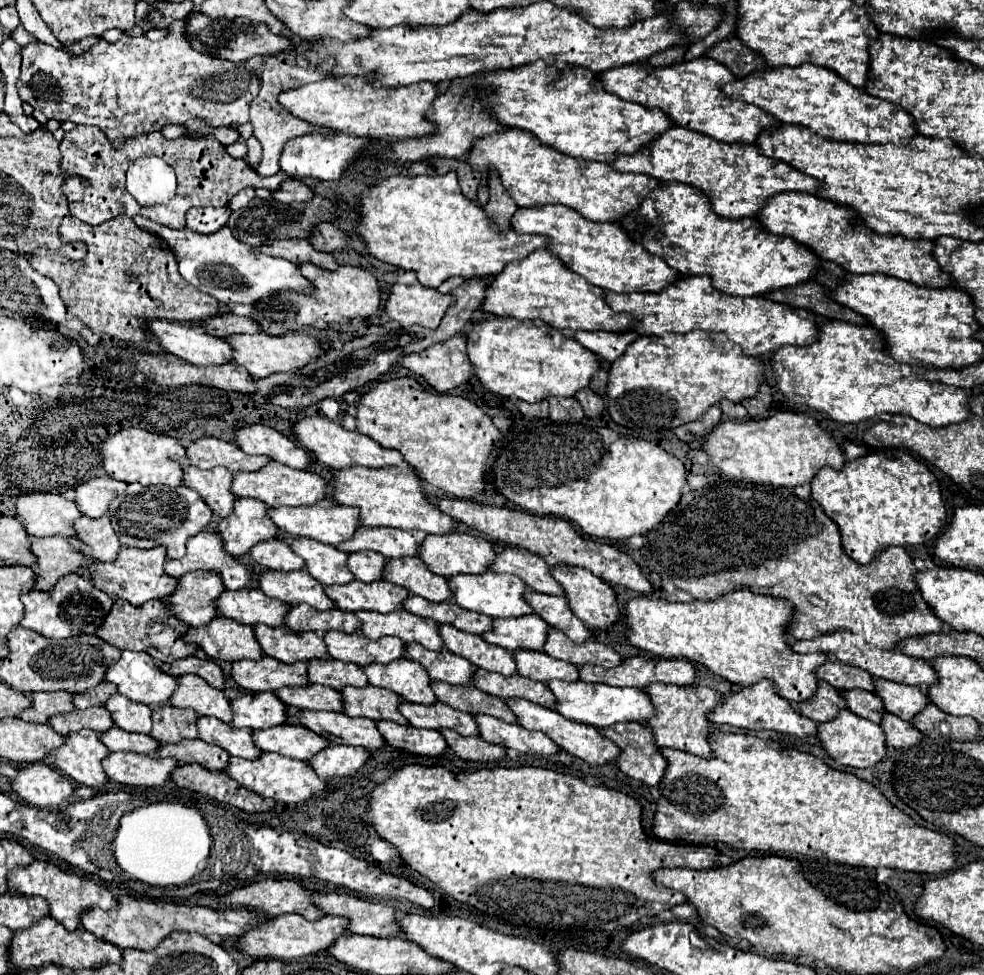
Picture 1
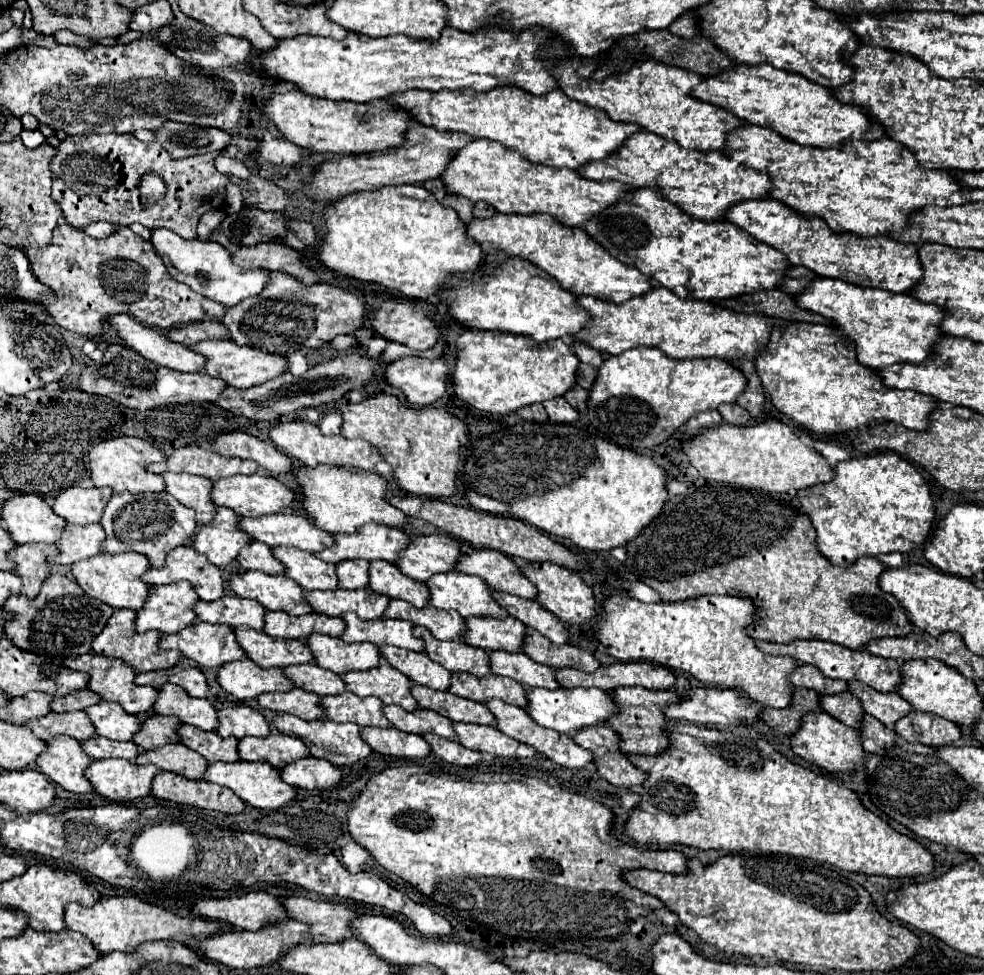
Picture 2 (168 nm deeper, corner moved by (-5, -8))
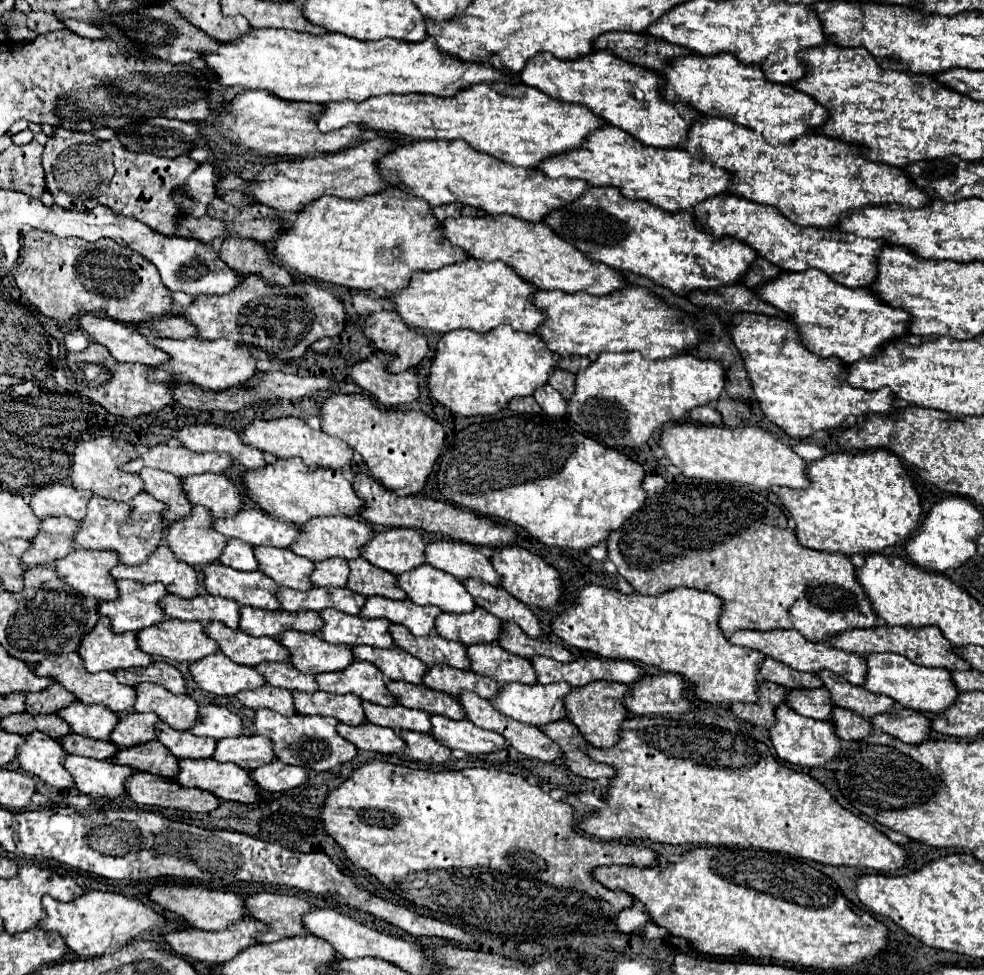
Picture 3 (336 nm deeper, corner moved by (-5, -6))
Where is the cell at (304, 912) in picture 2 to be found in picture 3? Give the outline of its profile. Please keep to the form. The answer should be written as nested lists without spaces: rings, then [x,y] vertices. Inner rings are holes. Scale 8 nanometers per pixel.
[[[270,892],[248,896],[246,906],[252,918],[270,924],[270,930],[266,936],[258,936],[258,942],[276,942],[282,938],[310,934],[304,926],[304,916],[310,910],[316,910],[316,906],[298,896]]]

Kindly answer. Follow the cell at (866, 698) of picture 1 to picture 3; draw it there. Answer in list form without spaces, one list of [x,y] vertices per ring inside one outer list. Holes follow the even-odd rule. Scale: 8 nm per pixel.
[[[826,688],[816,690],[792,690],[790,700],[786,702],[790,708],[796,708],[798,714],[814,718],[814,720],[830,720],[834,704],[832,696]]]

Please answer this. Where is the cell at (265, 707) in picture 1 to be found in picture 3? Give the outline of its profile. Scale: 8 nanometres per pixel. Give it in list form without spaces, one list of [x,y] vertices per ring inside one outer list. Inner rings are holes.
[[[204,706],[198,714],[198,724],[190,730],[196,736],[210,736],[222,740],[228,736],[244,734],[244,722],[224,706]]]

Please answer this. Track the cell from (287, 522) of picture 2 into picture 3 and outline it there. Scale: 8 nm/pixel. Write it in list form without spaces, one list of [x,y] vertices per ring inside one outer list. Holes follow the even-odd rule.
[[[256,508],[242,510],[238,516],[232,518],[216,520],[214,528],[218,528],[218,532],[226,538],[238,538],[252,546],[268,545],[276,548],[288,548],[300,534],[298,526]]]

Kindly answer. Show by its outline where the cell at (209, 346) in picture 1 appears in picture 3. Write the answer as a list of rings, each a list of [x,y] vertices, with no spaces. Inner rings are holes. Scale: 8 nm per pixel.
[[[84,314],[80,316],[80,328],[96,342],[104,344],[120,362],[138,362],[146,366],[160,366],[170,362],[170,354],[152,346],[146,336],[118,320],[98,314]]]

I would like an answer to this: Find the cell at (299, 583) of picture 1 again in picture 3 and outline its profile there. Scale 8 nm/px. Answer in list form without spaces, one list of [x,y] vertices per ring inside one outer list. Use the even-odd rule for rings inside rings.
[[[210,564],[204,568],[202,584],[210,594],[238,600],[244,606],[280,610],[280,602],[276,598],[280,586],[260,570],[240,572],[222,564]]]

